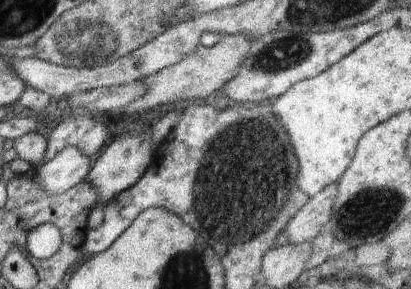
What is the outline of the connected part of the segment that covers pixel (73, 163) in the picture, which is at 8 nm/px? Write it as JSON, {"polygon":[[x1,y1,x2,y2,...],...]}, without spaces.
{"polygon":[[68,146,42,163,33,178,49,194,59,194,86,180,90,170,90,158,76,146]]}

